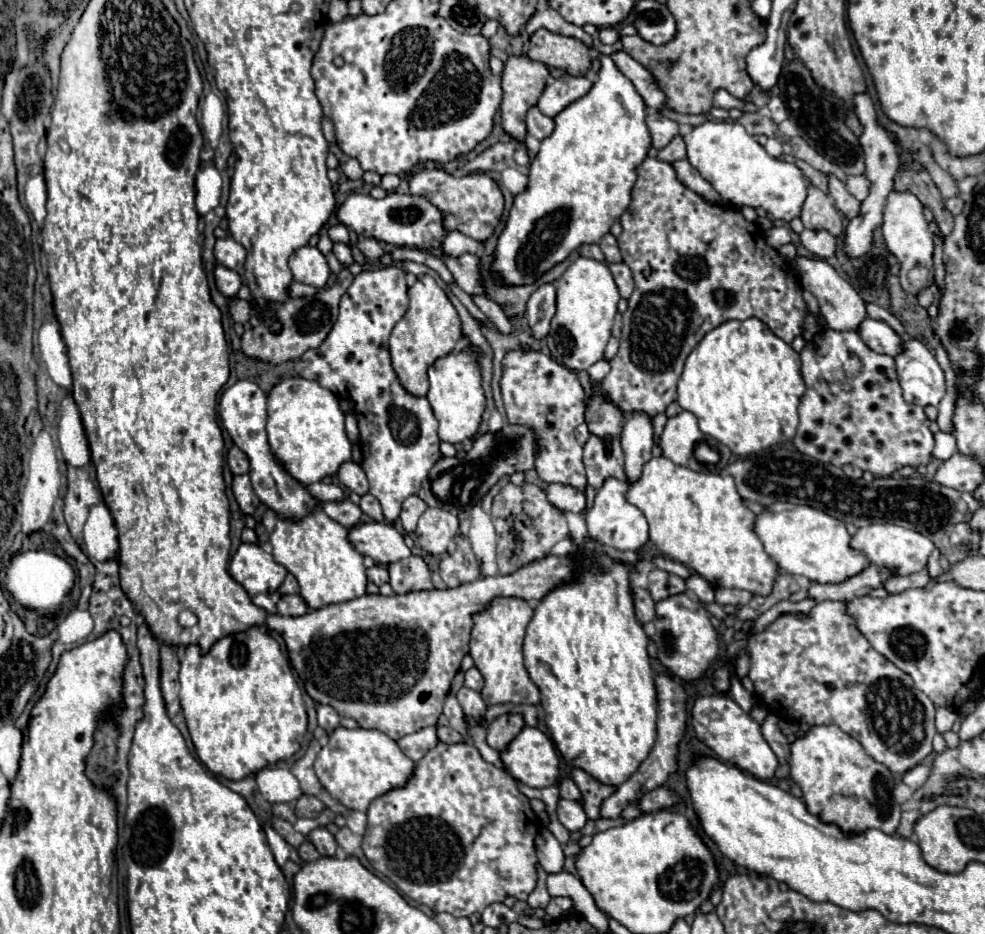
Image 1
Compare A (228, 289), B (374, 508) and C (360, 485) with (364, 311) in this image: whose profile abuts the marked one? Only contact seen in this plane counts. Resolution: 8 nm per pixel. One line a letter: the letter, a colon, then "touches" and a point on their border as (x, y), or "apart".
A: apart
B: touches (379, 503)
C: touches (366, 476)

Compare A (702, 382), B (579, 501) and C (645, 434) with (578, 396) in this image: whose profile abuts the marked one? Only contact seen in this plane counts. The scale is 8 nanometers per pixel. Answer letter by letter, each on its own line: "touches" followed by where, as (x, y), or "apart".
A: apart
B: touches (566, 484)
C: apart

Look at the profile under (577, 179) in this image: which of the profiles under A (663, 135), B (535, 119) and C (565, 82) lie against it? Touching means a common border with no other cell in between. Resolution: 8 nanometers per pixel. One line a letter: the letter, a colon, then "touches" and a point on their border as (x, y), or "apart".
A: touches (647, 127)
B: touches (551, 132)
C: touches (574, 101)

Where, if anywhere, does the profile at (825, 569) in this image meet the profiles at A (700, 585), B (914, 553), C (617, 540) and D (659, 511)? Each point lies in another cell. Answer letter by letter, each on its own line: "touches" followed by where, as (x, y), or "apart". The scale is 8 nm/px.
A: apart
B: touches (859, 550)
C: apart
D: touches (763, 545)

